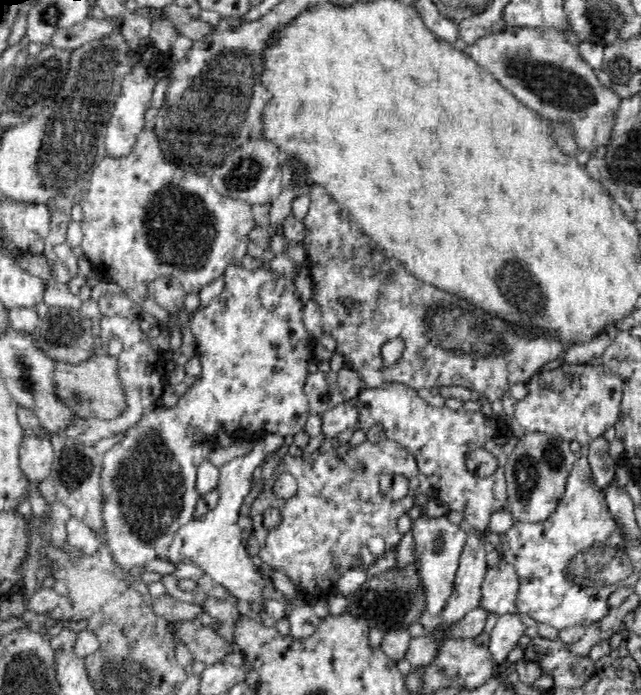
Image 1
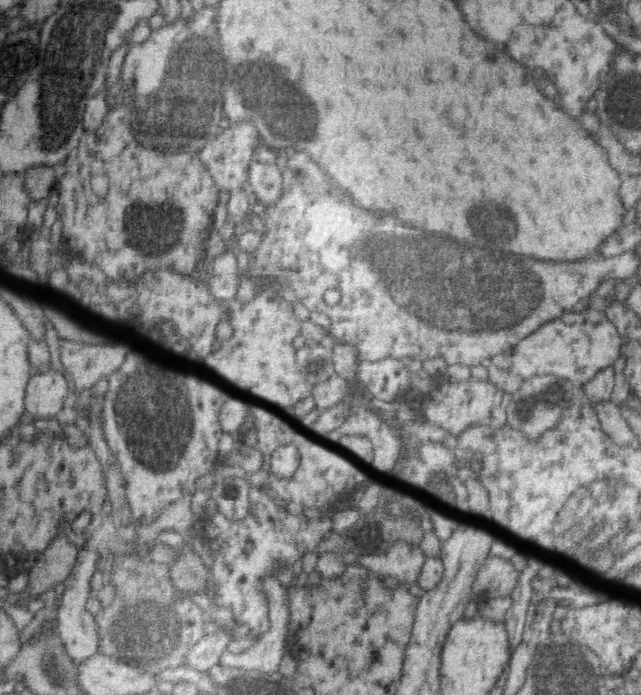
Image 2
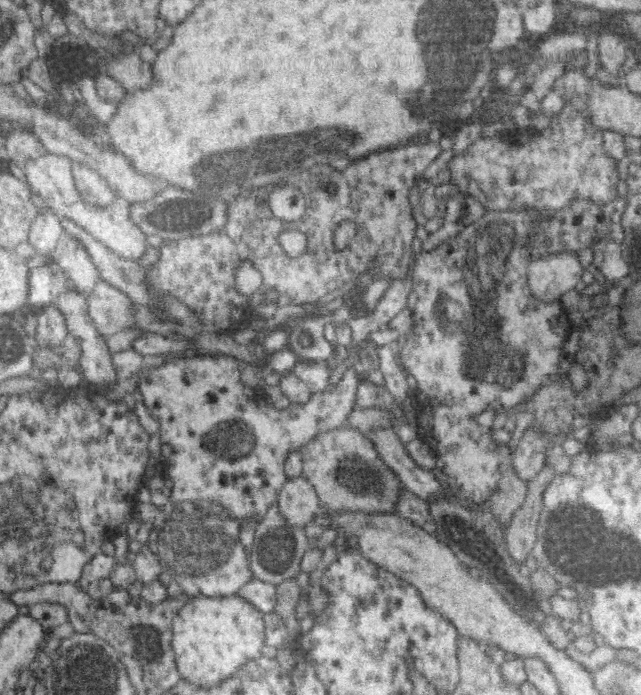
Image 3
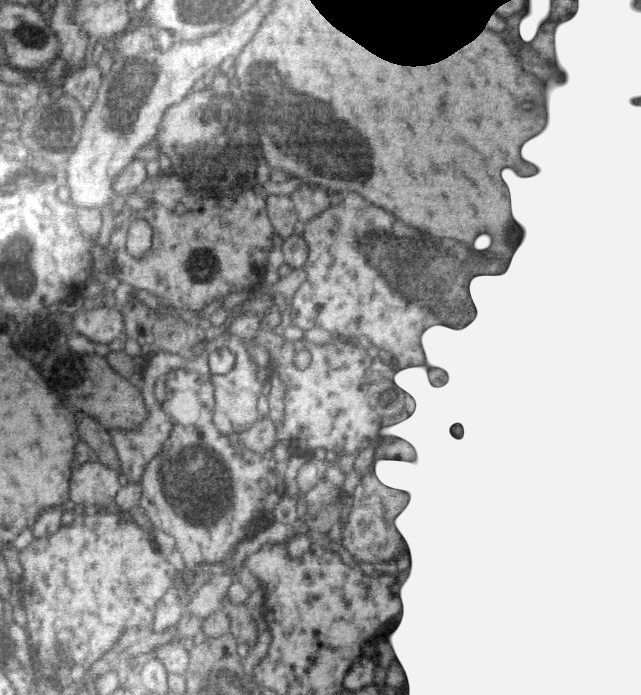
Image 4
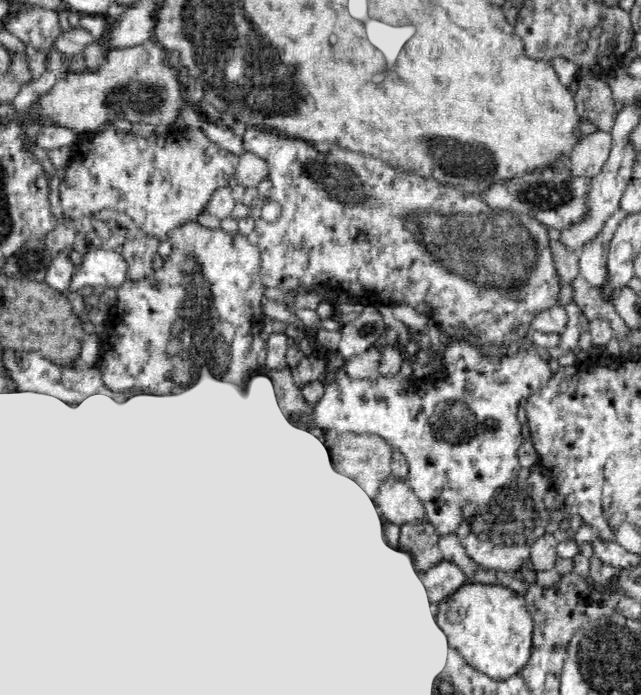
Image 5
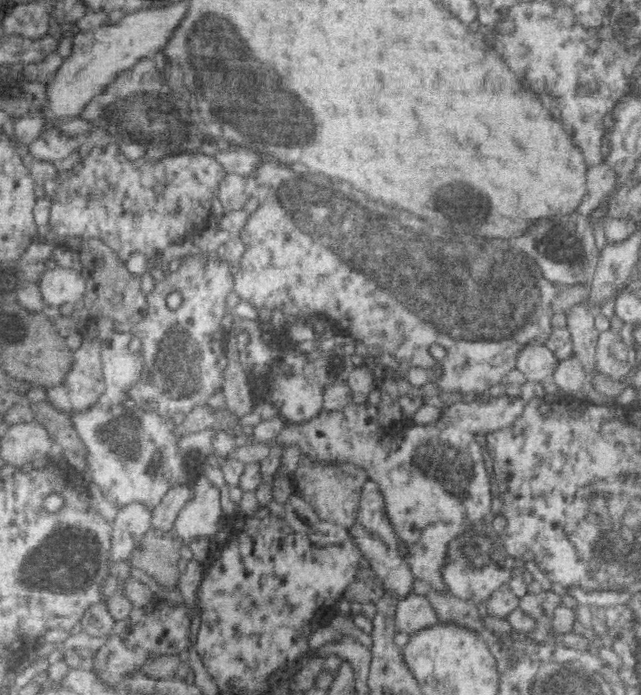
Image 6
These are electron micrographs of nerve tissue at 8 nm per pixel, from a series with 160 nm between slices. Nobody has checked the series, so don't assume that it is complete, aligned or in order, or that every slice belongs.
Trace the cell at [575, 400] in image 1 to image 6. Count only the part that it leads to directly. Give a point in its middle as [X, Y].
[537, 363]

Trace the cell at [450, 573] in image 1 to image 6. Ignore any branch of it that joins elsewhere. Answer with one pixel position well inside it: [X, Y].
[435, 485]

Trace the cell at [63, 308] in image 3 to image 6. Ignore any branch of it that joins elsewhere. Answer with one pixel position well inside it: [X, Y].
[620, 260]

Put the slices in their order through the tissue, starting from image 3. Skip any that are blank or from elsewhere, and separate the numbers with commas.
3, 5, 6, 4, 2, 1

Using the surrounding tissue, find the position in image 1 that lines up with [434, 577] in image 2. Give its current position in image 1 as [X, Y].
[410, 651]

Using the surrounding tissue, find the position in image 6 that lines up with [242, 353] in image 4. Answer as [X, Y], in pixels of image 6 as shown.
[190, 317]

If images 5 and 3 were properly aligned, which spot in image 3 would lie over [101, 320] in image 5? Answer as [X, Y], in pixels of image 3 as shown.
[577, 317]

